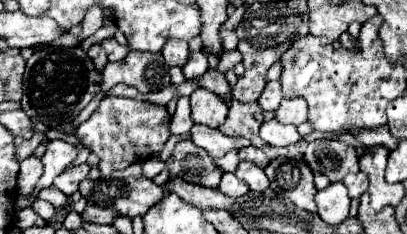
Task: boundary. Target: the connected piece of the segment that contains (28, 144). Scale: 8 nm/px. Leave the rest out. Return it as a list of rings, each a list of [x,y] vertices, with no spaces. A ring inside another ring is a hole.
[[[34,131],[34,137],[30,137],[30,139],[22,139],[22,137],[16,137],[16,157],[18,157],[18,161],[22,161],[22,159],[26,159],[28,155],[32,155],[34,153],[34,149],[38,147],[38,143],[44,139],[44,131]]]

